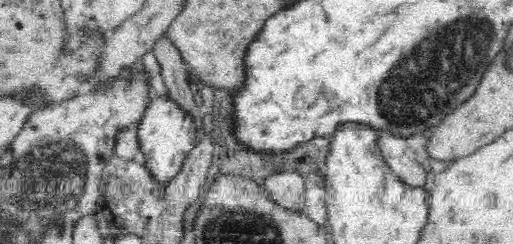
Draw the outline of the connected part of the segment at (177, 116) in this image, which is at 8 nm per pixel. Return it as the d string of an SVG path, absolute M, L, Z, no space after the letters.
M172 94L164 95L164 97L152 96L150 103L146 106L144 119L136 127L138 140L141 143L139 159L152 170L157 181L168 183L170 178L176 175L182 160L197 142L198 125L194 112L186 110Z

